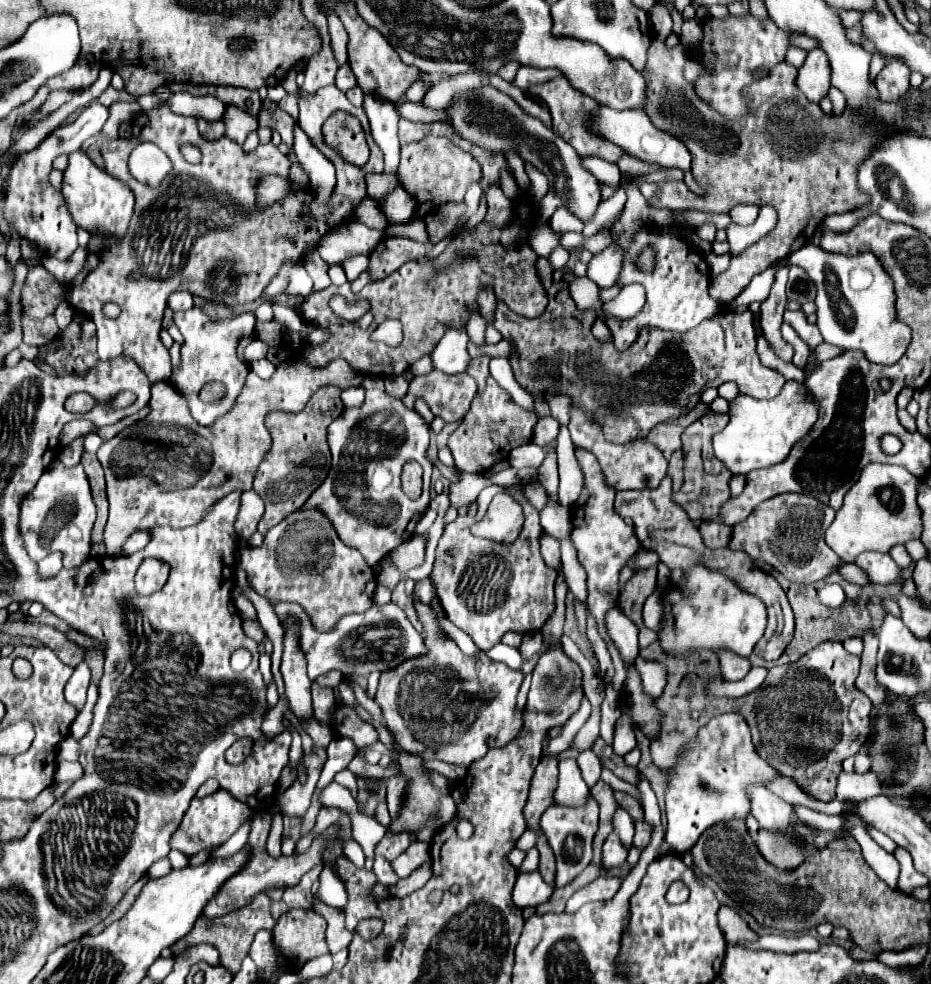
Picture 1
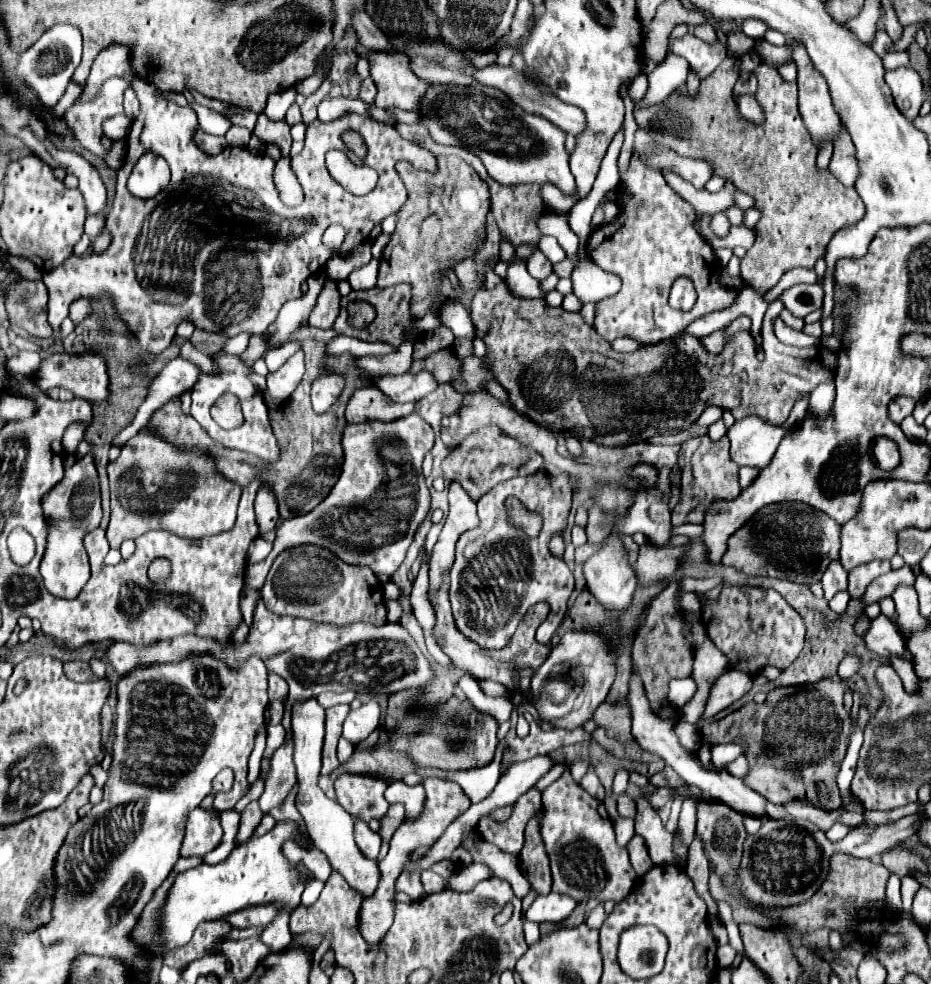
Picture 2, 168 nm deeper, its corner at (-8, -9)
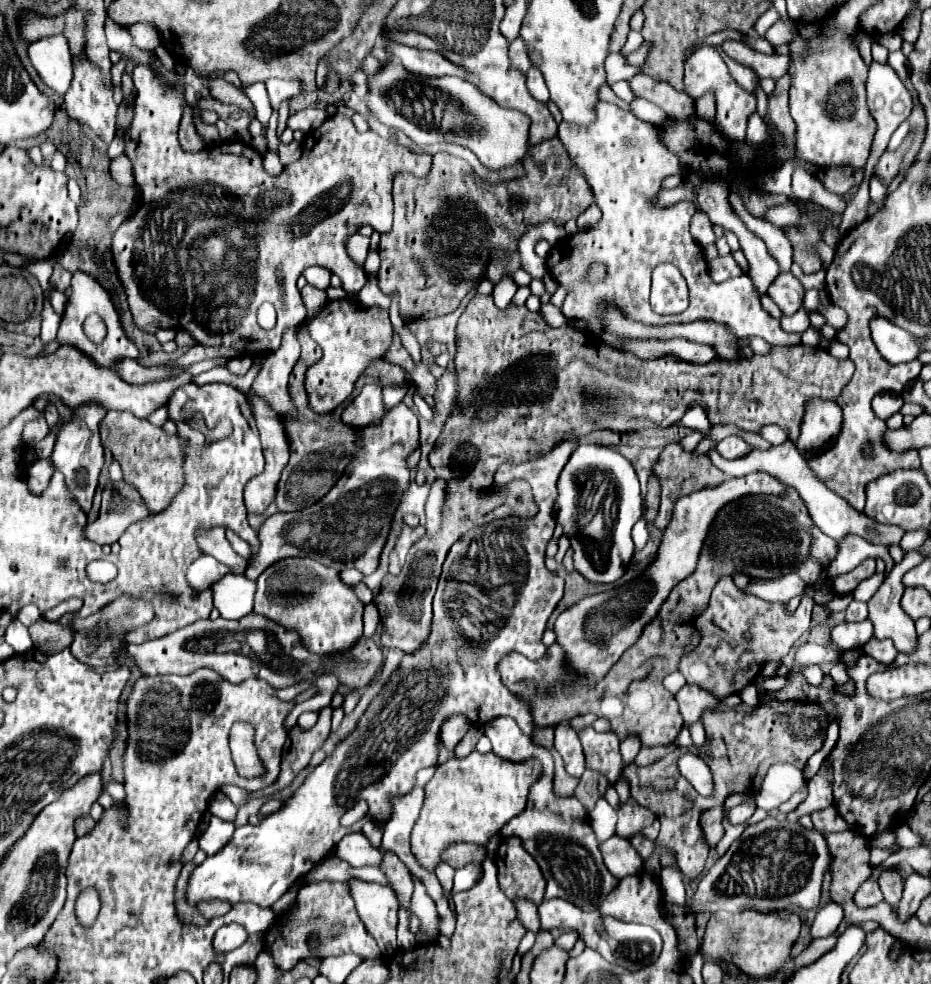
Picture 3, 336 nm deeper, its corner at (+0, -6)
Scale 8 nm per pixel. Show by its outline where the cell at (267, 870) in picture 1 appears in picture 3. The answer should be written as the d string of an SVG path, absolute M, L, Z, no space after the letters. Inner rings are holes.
M226 925L224 929L216 931L212 939L212 947L216 953L228 953L238 949L246 939L248 939L248 933L244 933L244 929L240 929L238 925Z

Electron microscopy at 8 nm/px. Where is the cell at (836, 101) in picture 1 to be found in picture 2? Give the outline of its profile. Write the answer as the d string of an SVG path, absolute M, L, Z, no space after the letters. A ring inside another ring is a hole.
M840 124L840 130L834 140L834 154L830 160L830 170L840 178L842 184L854 186L856 180L856 156L854 156L854 144L850 140L850 134L844 124Z

